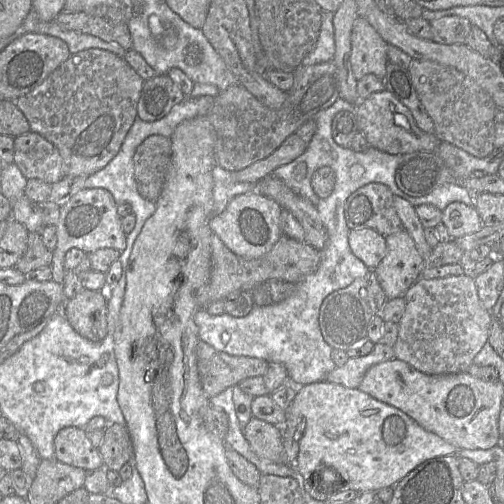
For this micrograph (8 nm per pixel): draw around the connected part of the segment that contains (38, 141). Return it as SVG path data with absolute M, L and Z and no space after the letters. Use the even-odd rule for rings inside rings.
M31 130L14 138L14 163L27 179L54 184L66 176L66 166L57 148Z

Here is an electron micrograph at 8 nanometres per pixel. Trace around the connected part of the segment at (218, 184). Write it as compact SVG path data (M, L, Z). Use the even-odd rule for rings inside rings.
M220 166L212 170L213 177L213 215L219 215L228 203L237 195L248 193L256 189L256 184L237 182L233 180L232 172Z

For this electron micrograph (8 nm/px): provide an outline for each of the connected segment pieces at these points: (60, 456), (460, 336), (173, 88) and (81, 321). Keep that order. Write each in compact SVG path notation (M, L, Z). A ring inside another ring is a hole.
M62 428L53 442L56 460L85 471L104 468L98 448L92 445L83 428Z
M469 272L435 279L420 277L407 290L404 296L405 311L398 322L398 337L393 346L394 358L428 375L457 374L469 369L474 357L488 342L492 324L492 314L482 306L479 300L474 277Z
M156 74L145 80L137 107L137 117L153 122L166 116L186 95L167 75Z
M84 288L62 307L64 316L82 337L100 342L107 335L107 300L103 290Z

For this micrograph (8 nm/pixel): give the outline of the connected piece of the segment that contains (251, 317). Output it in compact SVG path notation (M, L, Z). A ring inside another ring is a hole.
M339 97L330 107L315 114L312 120L316 123L316 132L308 143L305 152L271 173L295 193L316 206L327 232L325 247L319 251L320 263L317 270L298 283L295 291L282 302L267 306L253 306L246 316L233 317L226 312L212 316L206 309L198 309L194 314L194 322L198 327L200 341L228 355L254 357L264 359L267 362L280 363L288 372L289 383L296 388L325 381L327 374L336 367L331 358L332 347L324 341L318 321L323 300L332 292L349 286L356 279L365 276L369 271L373 271L354 256L349 247L348 235L351 230L348 228L344 217L344 205L347 198L369 183L381 183L386 185L393 195L406 200L413 207L430 204L443 211L453 202L462 202L468 206L474 206L474 195L465 187L455 183L446 183L422 197L408 196L398 188L395 182L395 172L401 161L401 155L391 155L370 146L365 151L355 152L351 148L338 145L332 137L333 118L340 111L355 110L356 105ZM301 163L306 164L306 174L302 180L297 181L293 172ZM354 164L359 164L364 168L362 177L355 181L349 175L349 169ZM325 166L334 171L335 186L327 198L319 199L311 187L311 178L317 169Z

